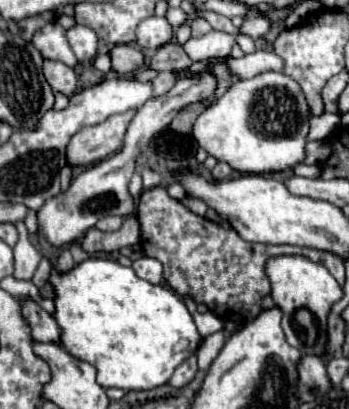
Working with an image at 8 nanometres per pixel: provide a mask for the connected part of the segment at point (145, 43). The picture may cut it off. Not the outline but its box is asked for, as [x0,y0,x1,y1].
[137,18,173,50]

